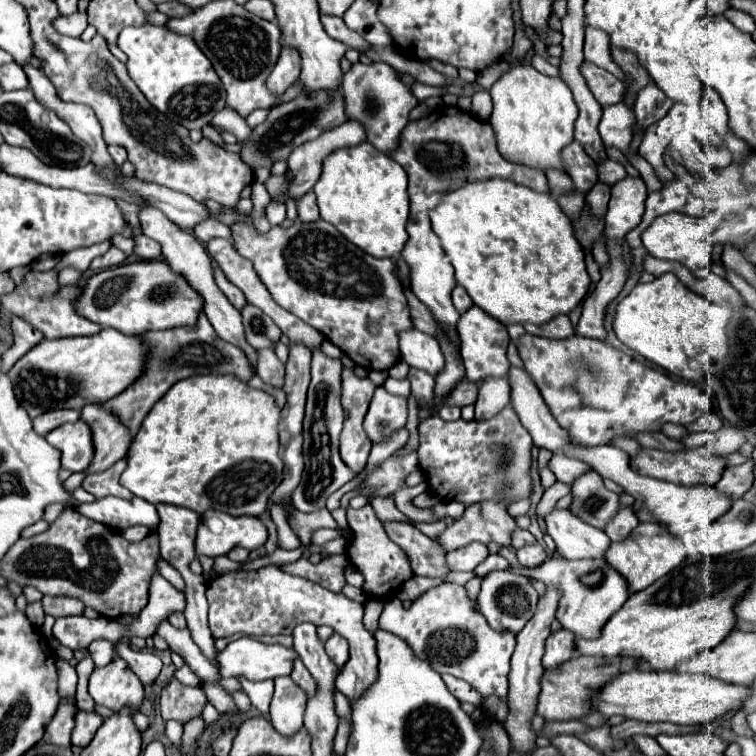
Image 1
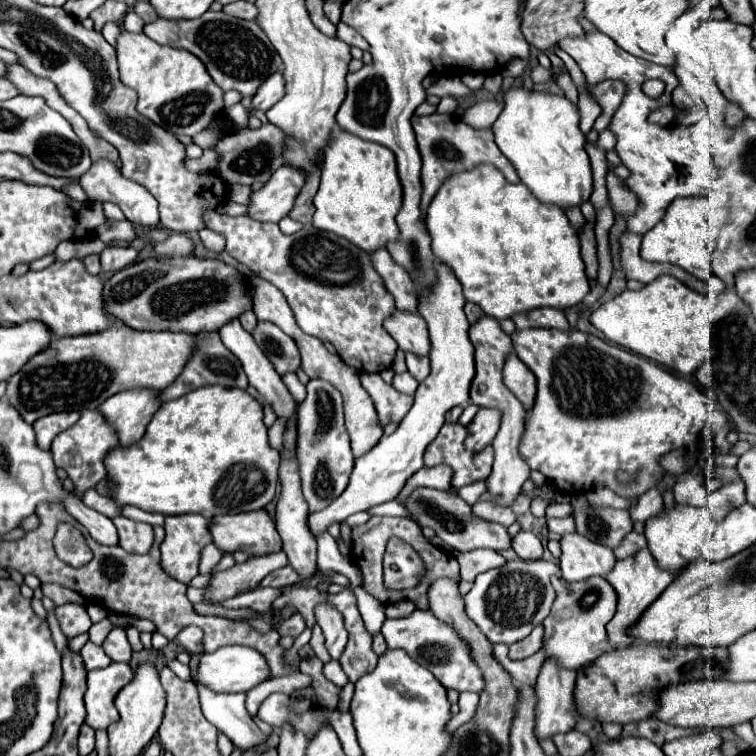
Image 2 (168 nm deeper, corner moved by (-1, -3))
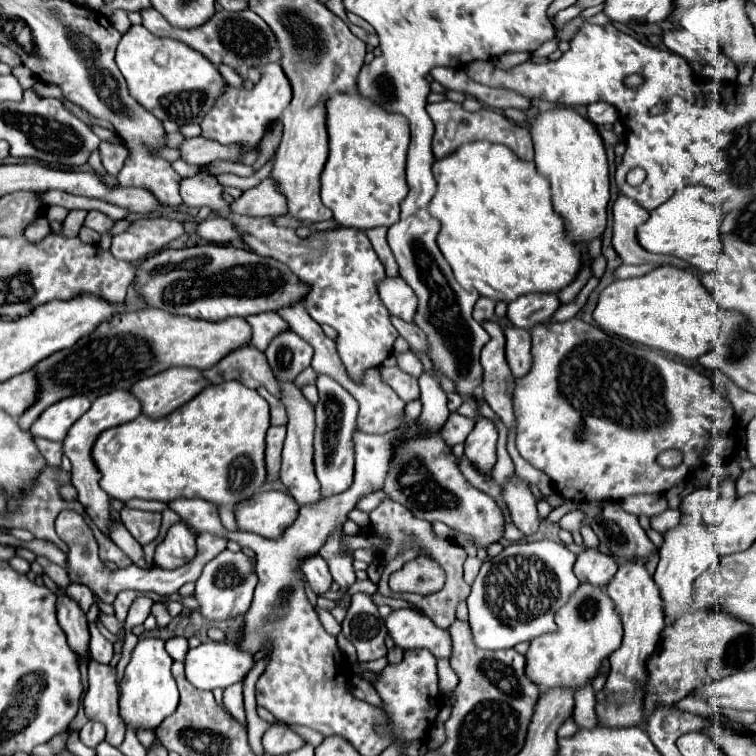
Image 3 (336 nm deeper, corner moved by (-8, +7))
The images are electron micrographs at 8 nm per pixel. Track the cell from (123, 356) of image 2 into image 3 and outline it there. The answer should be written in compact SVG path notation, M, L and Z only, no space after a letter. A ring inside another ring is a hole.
M157 308L119 312L111 320L101 322L91 334L79 338L75 346L59 350L33 366L37 378L37 398L19 416L19 426L29 430L45 408L69 396L87 396L93 400L113 390L127 390L135 384L135 380L159 374L173 366L207 370L231 352L231 348L247 344L249 338L251 326L245 318L207 322L187 316L171 316L167 312L159 312Z

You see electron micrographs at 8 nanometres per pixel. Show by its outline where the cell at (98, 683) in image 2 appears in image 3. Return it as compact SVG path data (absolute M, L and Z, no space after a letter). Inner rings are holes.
M89 662L89 690L83 698L85 716L89 720L101 722L107 728L107 738L111 746L119 746L125 738L123 720L119 720L119 686L117 670L111 664Z

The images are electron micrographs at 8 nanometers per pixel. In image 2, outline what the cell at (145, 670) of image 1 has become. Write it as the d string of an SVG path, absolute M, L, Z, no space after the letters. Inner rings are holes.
M114 628L106 636L102 648L106 650L106 654L112 662L130 662L132 648L130 648L130 642L126 640L126 630L124 628Z

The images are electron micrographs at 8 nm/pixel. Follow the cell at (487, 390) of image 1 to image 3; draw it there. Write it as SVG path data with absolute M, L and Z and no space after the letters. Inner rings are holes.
M477 418L475 428L467 436L465 442L465 456L483 472L489 474L489 470L495 464L495 444L497 444L497 426L489 418Z

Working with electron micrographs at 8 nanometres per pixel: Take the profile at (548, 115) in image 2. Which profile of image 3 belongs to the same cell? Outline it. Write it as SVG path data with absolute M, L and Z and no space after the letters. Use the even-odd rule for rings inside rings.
M563 104L535 114L535 118L527 122L527 130L535 148L535 168L539 174L545 174L551 184L553 208L565 218L569 238L577 244L603 234L609 204L609 162L599 130L587 118Z

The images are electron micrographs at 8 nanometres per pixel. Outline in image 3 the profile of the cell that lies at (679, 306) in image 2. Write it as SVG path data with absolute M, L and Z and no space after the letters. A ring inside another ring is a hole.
M659 266L645 276L609 284L599 294L593 320L607 334L617 334L631 342L695 360L711 348L711 342L719 334L717 310L719 306L713 292L709 292L693 272Z

